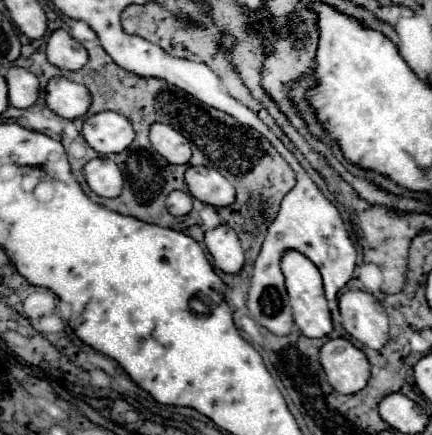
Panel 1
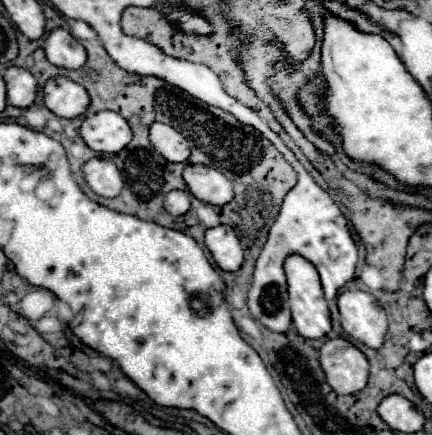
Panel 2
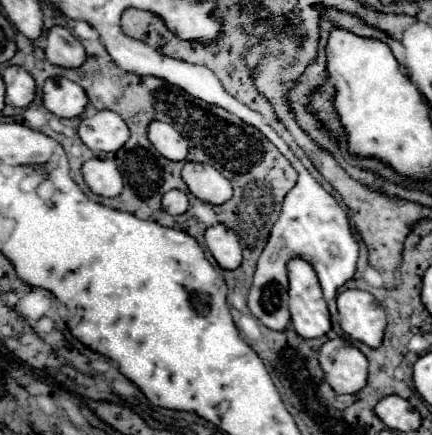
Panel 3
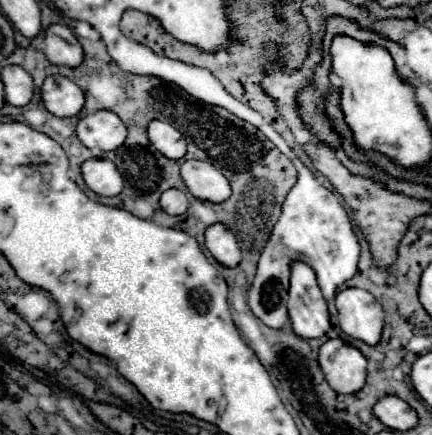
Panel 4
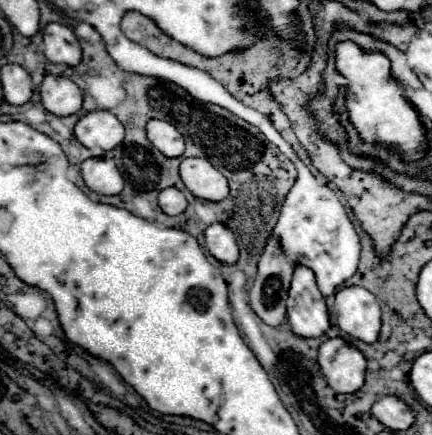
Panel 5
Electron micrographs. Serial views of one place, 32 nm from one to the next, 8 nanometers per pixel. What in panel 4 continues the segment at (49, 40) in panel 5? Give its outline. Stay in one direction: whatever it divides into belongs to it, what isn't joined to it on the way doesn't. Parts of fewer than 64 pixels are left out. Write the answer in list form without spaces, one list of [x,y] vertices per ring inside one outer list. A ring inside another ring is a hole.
[[[62,24],[48,26],[44,34],[44,44],[46,44],[44,54],[50,60],[50,64],[64,64],[76,68],[84,58],[82,46],[68,26]]]

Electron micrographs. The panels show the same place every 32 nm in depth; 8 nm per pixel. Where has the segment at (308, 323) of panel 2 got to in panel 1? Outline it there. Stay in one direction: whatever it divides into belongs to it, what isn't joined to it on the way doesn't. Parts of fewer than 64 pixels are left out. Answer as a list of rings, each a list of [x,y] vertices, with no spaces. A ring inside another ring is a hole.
[[[290,250],[282,256],[282,272],[286,278],[286,288],[288,288],[288,296],[290,296],[294,324],[298,326],[298,330],[308,338],[322,338],[322,336],[330,334],[332,320],[330,320],[330,310],[328,310],[326,298],[324,298],[322,276],[320,276],[318,268],[300,252]]]

